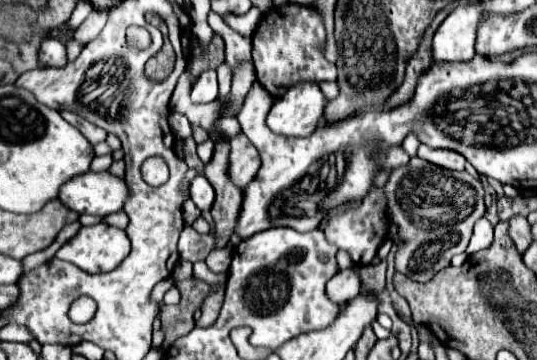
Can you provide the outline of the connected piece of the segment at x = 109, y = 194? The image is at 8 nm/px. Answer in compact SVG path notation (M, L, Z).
M109 171L83 173L61 185L59 201L77 213L89 215L111 215L123 209L129 197L129 187L123 179L113 177Z

